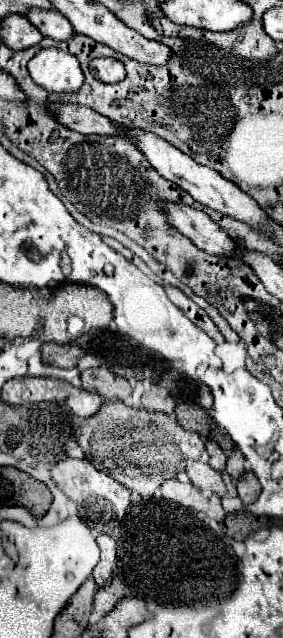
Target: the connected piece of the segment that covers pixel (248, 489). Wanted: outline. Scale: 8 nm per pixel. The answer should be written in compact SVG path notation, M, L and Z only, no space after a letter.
M250 470L244 472L244 476L236 482L236 486L238 486L238 496L240 496L240 500L242 500L244 504L250 504L250 502L258 500L260 490L262 490L256 474L250 472Z

